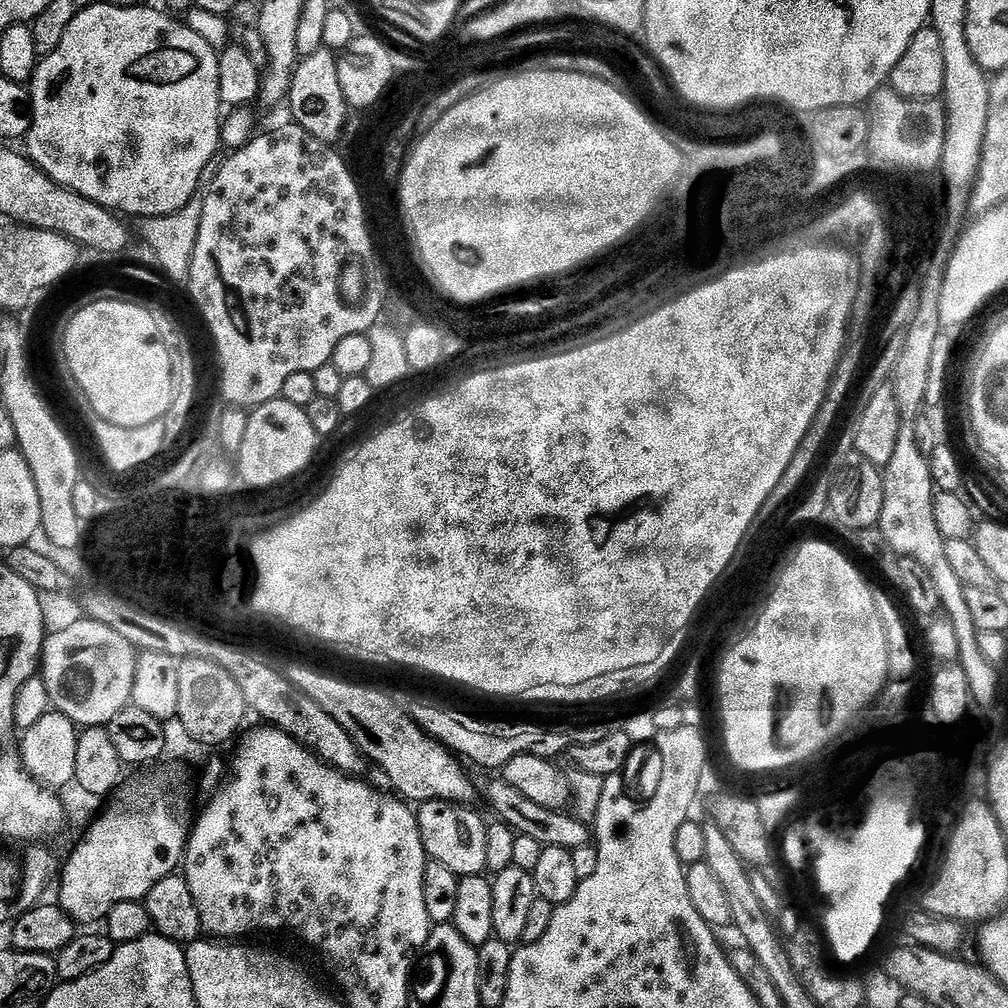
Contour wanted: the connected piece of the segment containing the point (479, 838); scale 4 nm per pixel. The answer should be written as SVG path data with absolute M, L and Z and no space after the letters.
M426 800L419 805L420 837L431 859L450 866L456 876L479 876L486 869L488 824L471 807L450 800Z

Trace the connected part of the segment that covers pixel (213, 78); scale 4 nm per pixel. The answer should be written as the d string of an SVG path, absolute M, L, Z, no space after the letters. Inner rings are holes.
M98 2L89 8L83 8L66 26L58 46L49 56L43 57L36 65L36 73L30 81L32 94L32 125L26 137L26 155L33 164L46 173L55 184L69 188L72 192L82 194L82 198L90 198L90 202L100 204L103 208L119 214L121 217L172 216L188 204L193 203L196 187L205 179L204 171L208 163L222 148L222 101L218 86L218 66L220 57L217 49L208 41L207 35L195 32L176 20L167 16L167 11L159 12L156 8L119 8L116 4Z

